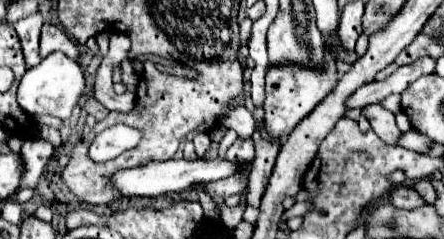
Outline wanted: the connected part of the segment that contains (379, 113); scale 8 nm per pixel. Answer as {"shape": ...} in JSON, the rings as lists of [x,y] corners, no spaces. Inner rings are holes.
{"shape":[[[368,105],[362,109],[362,115],[370,121],[374,133],[388,145],[396,145],[398,137],[402,135],[400,129],[396,127],[394,121],[394,113],[390,113],[388,109],[384,109],[382,105]]]}

